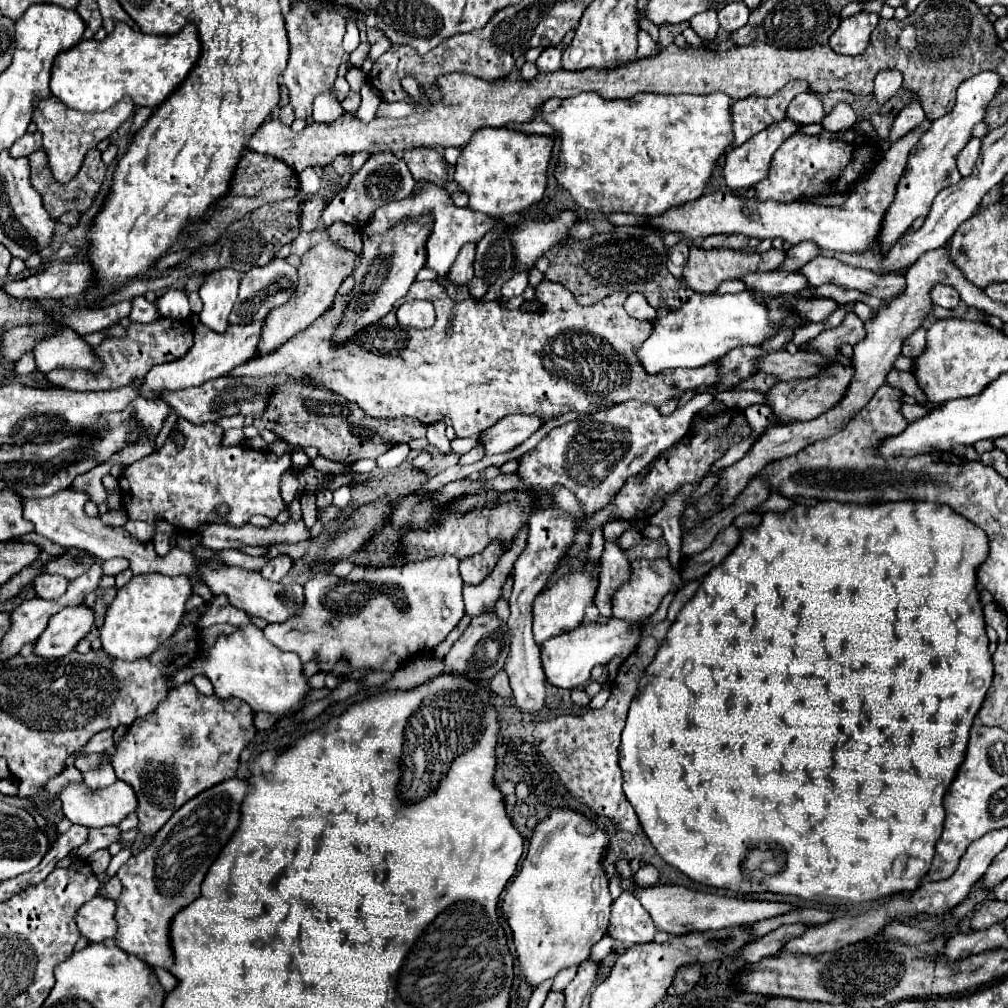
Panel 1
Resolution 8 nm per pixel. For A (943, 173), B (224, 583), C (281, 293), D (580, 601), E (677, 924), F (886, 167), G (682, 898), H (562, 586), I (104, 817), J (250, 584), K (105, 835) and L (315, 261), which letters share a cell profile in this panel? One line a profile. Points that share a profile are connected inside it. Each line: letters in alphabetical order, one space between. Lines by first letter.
A
B J
C
D H
E G
F
I
K
L

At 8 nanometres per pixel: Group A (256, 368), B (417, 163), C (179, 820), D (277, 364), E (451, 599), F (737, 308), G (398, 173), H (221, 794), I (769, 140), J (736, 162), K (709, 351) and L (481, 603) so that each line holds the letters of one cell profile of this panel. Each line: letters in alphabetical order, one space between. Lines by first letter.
A D
B
C H
E
F K
G
I J
L

